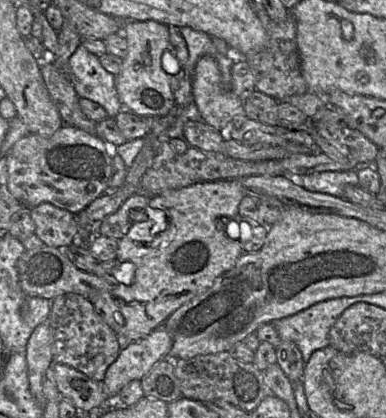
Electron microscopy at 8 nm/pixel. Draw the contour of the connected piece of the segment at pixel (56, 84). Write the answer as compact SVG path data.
M54 61L41 63L40 70L53 103L56 105L64 125L72 125L96 135L96 122L88 119L79 106L72 82L54 65Z

